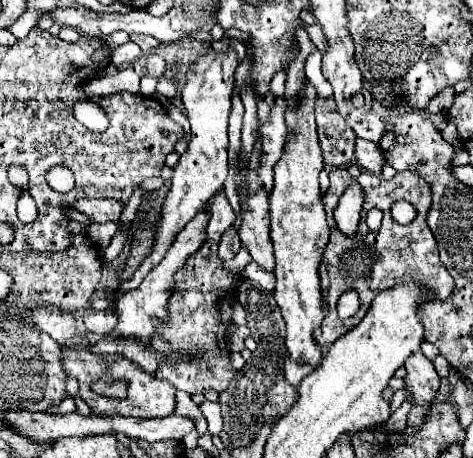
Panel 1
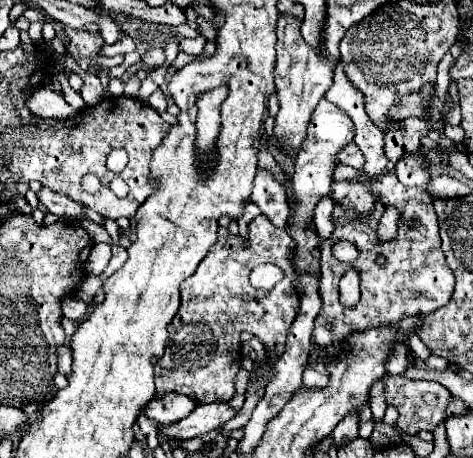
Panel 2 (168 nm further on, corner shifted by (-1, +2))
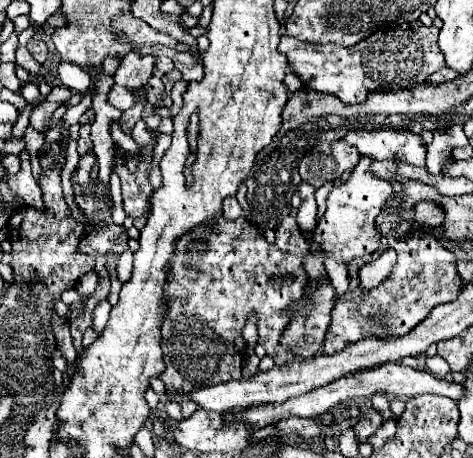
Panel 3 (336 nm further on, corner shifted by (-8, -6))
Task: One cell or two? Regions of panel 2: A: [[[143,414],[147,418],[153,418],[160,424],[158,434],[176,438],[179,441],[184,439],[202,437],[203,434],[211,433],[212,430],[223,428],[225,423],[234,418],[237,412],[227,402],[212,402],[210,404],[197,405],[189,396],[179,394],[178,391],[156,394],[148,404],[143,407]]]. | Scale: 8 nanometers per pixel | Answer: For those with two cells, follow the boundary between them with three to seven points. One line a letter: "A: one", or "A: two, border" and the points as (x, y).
A: two, border (198, 405), (183, 418), (172, 423), (160, 425)

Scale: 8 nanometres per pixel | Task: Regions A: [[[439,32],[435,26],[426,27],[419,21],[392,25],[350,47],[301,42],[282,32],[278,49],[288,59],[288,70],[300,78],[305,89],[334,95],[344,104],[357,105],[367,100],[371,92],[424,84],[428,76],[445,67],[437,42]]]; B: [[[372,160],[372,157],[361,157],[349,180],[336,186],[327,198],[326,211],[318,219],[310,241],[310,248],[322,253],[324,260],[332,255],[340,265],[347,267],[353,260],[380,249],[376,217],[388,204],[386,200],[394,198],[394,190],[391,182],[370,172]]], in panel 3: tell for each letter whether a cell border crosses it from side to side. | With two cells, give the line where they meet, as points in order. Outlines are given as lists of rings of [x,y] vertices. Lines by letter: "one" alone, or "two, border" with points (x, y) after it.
A: one
B: one

